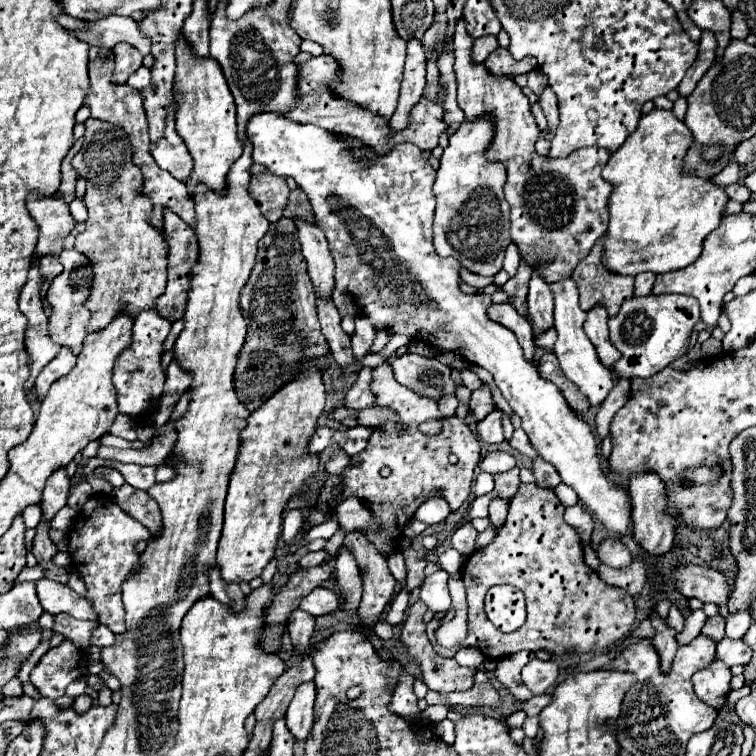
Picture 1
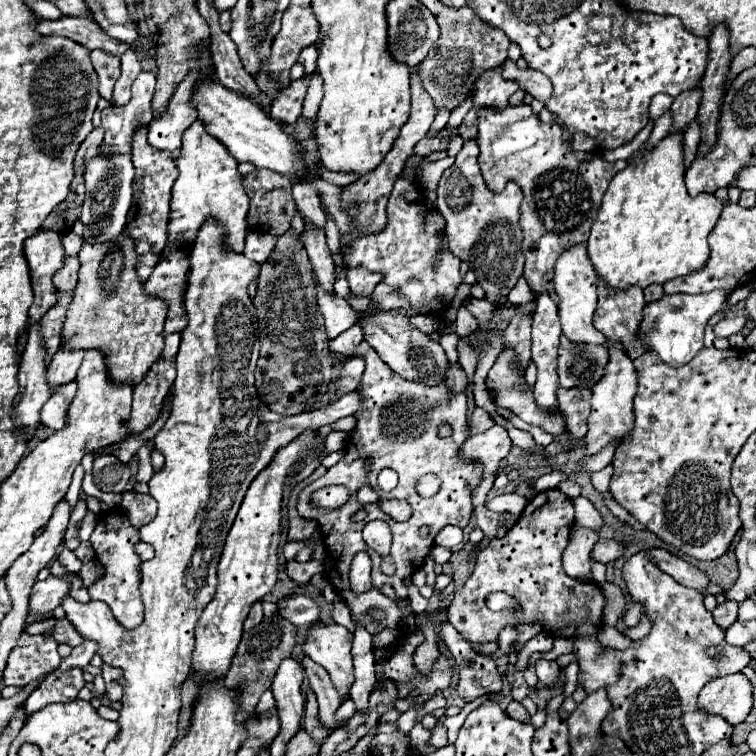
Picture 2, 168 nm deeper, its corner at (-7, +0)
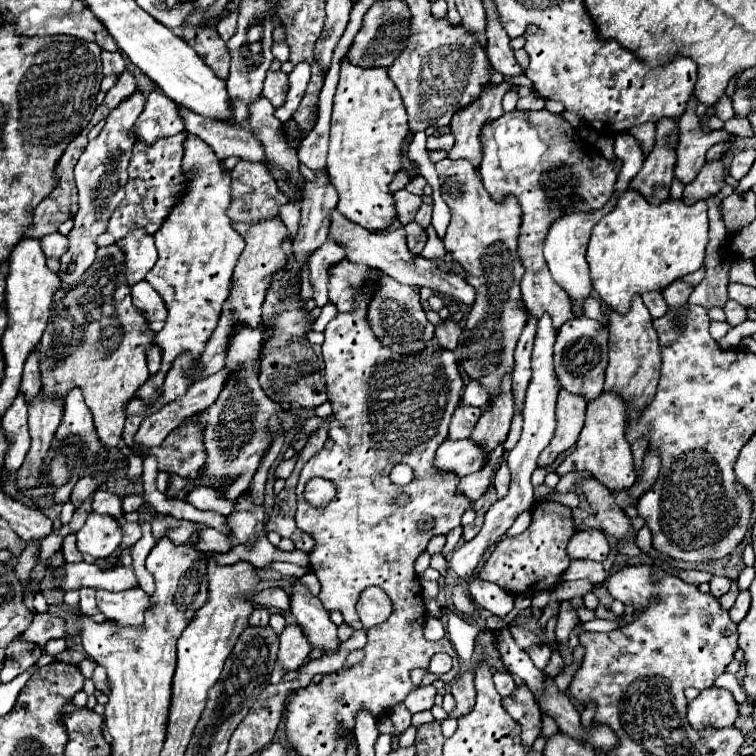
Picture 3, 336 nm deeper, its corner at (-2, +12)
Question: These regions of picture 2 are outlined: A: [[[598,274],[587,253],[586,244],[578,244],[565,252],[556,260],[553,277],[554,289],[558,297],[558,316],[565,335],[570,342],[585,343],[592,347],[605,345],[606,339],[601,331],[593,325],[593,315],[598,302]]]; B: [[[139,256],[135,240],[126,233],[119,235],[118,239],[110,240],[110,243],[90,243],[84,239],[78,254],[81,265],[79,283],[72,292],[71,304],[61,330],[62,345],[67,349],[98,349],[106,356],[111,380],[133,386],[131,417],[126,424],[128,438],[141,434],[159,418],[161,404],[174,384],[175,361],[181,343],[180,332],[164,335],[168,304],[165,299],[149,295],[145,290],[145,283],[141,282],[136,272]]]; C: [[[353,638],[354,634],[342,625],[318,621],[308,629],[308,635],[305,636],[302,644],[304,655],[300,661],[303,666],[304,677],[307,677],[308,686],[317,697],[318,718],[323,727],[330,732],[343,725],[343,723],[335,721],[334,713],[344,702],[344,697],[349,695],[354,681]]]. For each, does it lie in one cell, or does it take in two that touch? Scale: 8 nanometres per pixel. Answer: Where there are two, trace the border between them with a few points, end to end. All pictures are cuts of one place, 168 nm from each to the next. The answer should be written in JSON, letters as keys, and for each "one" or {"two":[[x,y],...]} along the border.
{"A":"one","B":{"two":[[164,335],[162,352],[149,366],[142,379],[133,386]]},"C":{"two":[[304,655],[308,655],[325,670],[331,683],[343,697]]}}

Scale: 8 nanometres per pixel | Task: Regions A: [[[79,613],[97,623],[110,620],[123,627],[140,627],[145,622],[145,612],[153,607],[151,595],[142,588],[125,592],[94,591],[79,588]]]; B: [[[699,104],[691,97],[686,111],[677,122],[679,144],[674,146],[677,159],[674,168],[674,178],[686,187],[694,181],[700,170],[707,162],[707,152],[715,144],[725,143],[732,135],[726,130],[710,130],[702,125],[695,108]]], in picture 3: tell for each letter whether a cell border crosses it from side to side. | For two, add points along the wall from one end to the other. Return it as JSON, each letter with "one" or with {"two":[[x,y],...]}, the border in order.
{"A":{"two":[[96,591],[95,602],[98,609],[107,619]]},"B":"one"}

